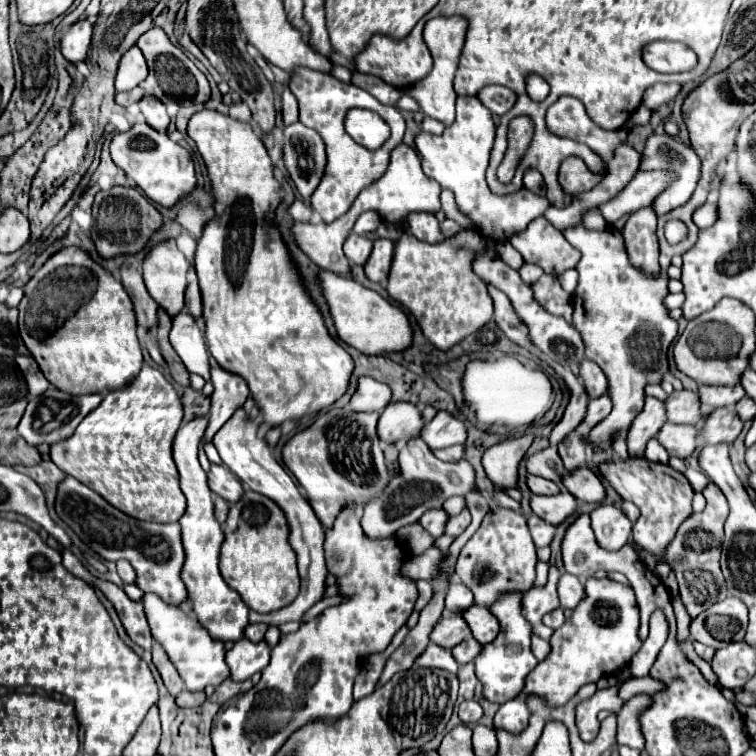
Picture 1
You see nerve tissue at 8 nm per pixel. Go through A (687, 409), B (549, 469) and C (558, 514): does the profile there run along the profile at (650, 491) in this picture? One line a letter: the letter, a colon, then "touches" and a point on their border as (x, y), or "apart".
A: apart
B: apart
C: apart

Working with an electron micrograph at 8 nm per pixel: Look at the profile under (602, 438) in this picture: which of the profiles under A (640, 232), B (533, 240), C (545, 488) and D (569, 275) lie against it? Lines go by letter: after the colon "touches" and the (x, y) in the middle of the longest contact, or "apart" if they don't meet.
A: touches (632, 262)
B: touches (572, 247)
C: apart
D: touches (577, 280)

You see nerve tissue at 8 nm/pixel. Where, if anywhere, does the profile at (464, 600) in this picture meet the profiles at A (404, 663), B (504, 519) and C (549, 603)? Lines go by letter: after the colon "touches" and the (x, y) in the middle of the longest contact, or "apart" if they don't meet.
A: touches (445, 595)
B: touches (467, 588)
C: apart

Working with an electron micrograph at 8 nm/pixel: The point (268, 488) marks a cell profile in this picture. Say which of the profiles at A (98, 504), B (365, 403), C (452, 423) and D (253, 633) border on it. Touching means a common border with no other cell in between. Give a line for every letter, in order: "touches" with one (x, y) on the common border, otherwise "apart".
A: apart
B: apart
C: apart
D: touches (259, 622)

